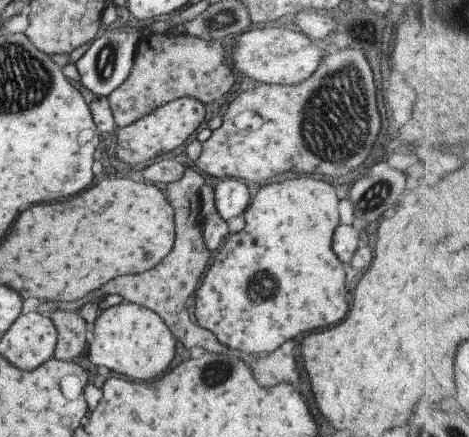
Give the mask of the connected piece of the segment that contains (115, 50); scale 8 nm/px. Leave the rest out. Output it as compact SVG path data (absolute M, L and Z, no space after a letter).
M110 28L99 33L99 37L93 40L83 55L74 63L79 74L78 81L81 82L81 85L87 91L96 95L97 98L107 97L129 76L135 48L141 36L140 31L126 33L114 31Z

